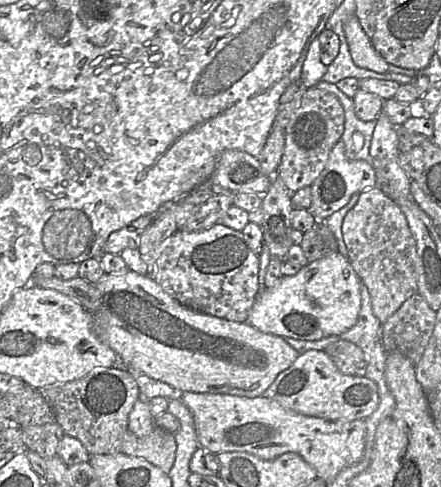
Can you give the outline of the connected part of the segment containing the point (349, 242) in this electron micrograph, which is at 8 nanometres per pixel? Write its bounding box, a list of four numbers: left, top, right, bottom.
[342,186,418,323]

